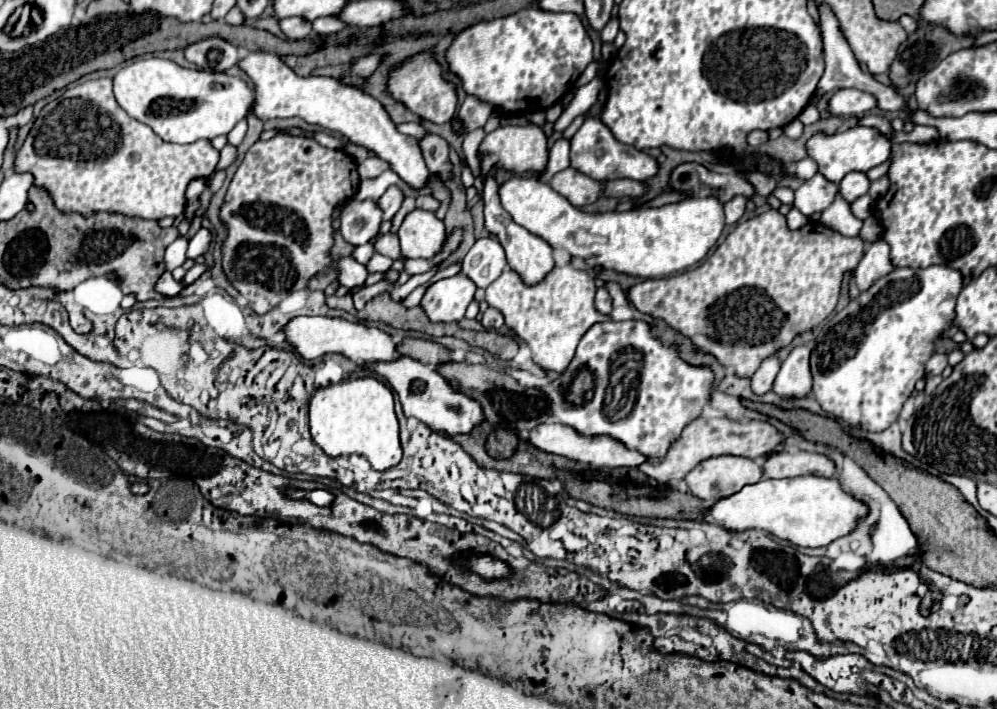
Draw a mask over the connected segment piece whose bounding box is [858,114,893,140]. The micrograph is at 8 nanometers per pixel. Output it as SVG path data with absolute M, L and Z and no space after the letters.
M869 114L869 116L865 116L861 122L858 122L858 125L877 128L877 130L879 130L881 134L885 134L889 140L891 140L891 136L893 136L891 122L889 122L885 116L873 116L873 114Z

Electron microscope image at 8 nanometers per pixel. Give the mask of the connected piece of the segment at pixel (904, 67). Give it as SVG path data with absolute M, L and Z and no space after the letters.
M919 22L919 32L907 36L907 40L899 46L899 54L889 70L889 78L891 84L895 88L905 88L907 84L915 82L917 78L921 78L927 70L933 70L933 66L937 66L943 58L947 58L951 52L957 52L961 48L969 48L973 44L973 36L953 36L949 30L941 28L941 26L929 26L929 24L921 24Z

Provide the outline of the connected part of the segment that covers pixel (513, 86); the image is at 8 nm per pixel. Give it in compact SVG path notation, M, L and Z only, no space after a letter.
M529 6L509 16L481 20L453 36L451 46L445 52L449 72L455 74L467 96L475 96L481 102L491 104L499 114L527 114L547 110L557 104L575 84L585 66L593 60L593 42L587 34L581 18L571 12L547 12L537 6Z

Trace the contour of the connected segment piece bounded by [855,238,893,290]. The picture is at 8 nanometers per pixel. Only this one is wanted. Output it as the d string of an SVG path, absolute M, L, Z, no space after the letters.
M881 238L867 248L863 260L855 270L855 282L859 290L867 290L875 280L889 274L891 270L893 270L893 264L889 260L889 244Z

